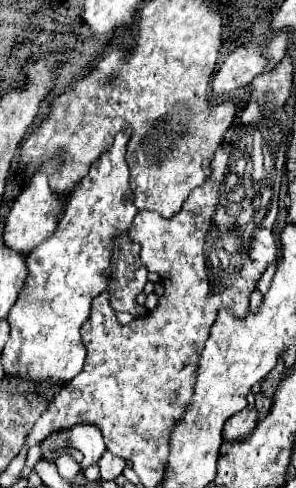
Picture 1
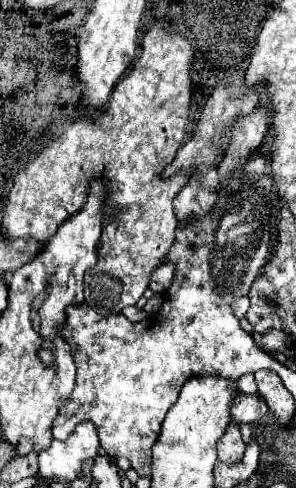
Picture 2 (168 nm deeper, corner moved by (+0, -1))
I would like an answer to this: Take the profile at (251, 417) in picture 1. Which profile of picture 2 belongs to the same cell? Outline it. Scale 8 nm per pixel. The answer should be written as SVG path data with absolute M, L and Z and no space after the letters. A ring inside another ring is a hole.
M229 424L225 434L217 442L217 460L225 462L225 464L237 464L237 462L241 462L243 452L245 452L245 444L241 440L239 426Z

